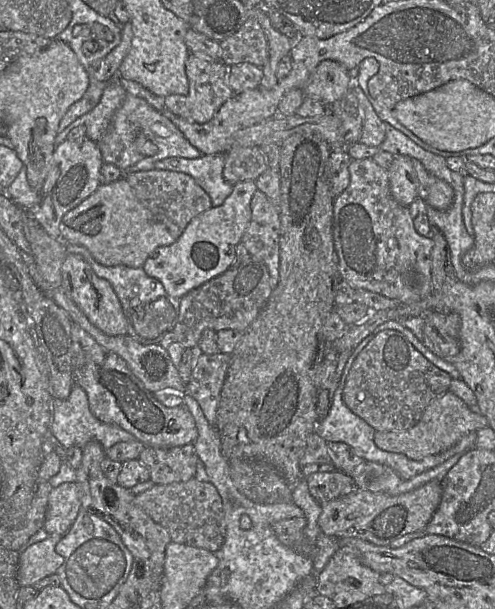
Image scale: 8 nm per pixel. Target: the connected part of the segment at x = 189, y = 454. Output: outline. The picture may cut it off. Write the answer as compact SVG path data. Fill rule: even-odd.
M194 444L174 447L144 446L138 460L148 469L150 481L154 485L186 482L195 477L198 455Z

